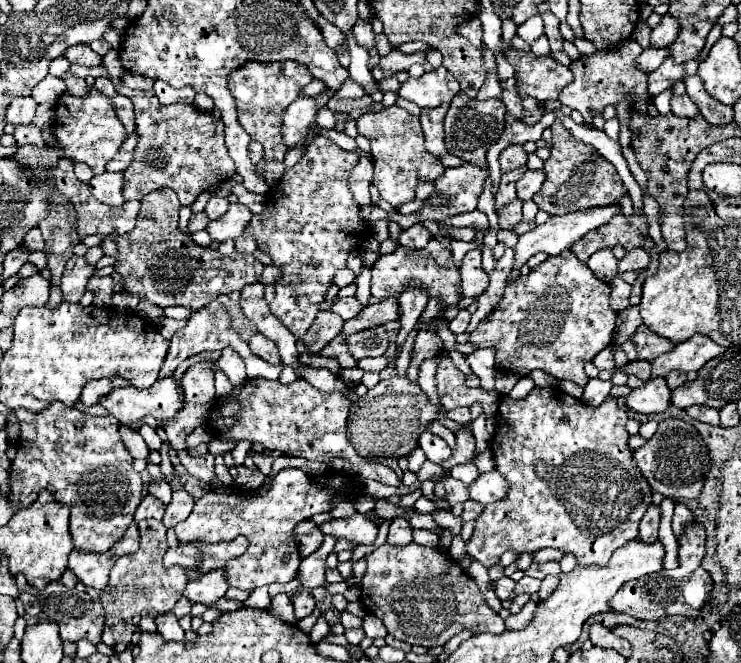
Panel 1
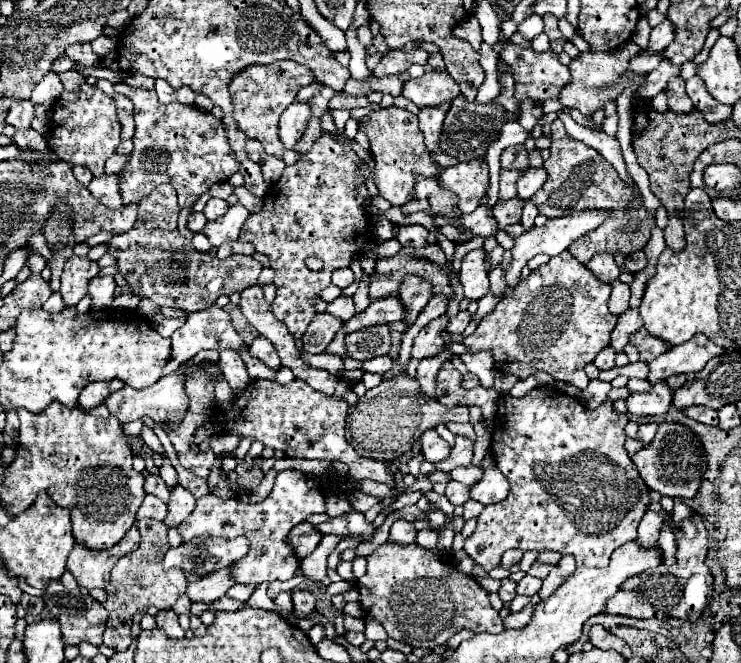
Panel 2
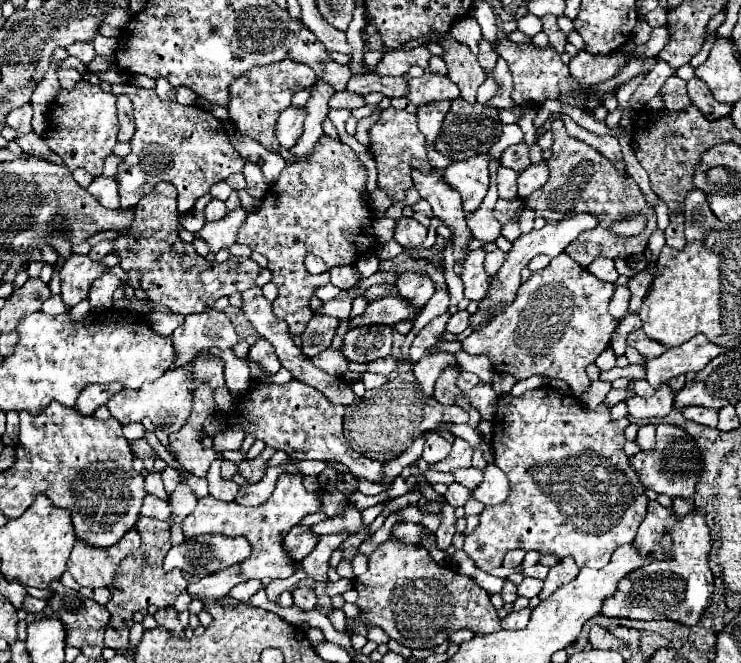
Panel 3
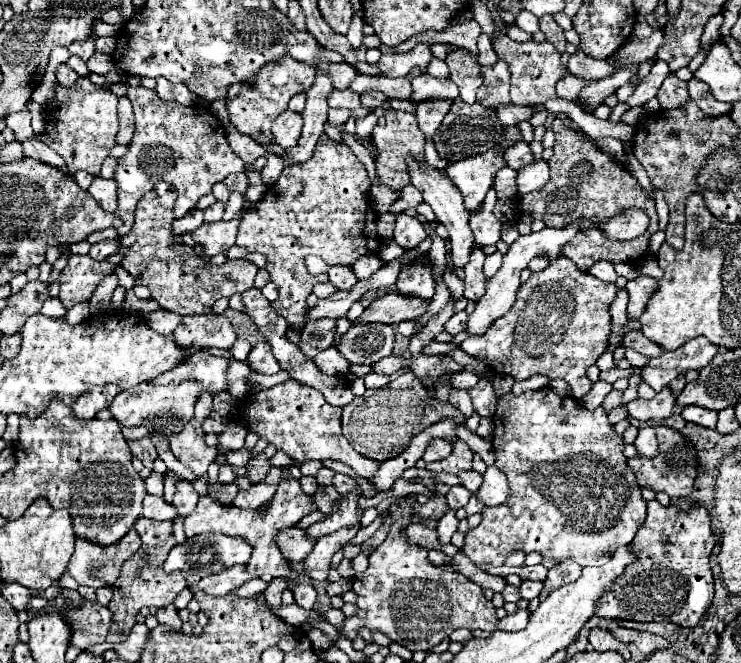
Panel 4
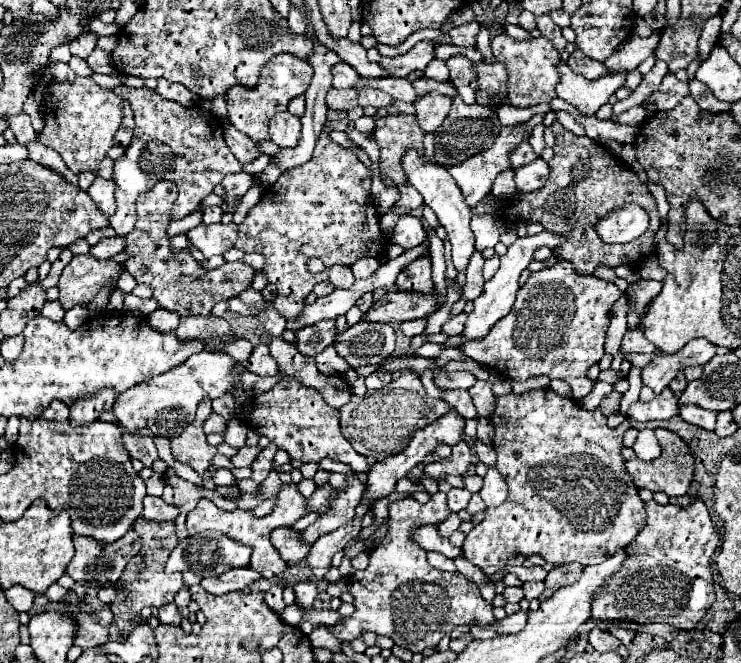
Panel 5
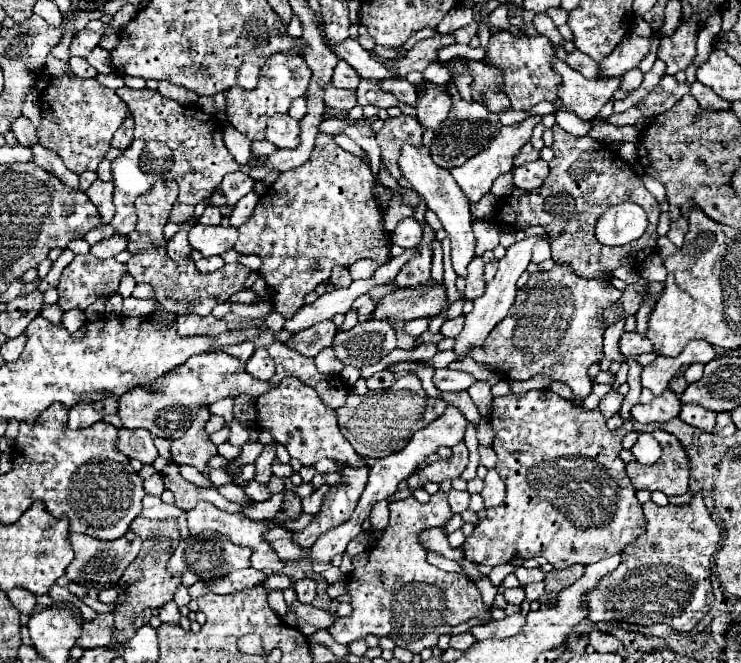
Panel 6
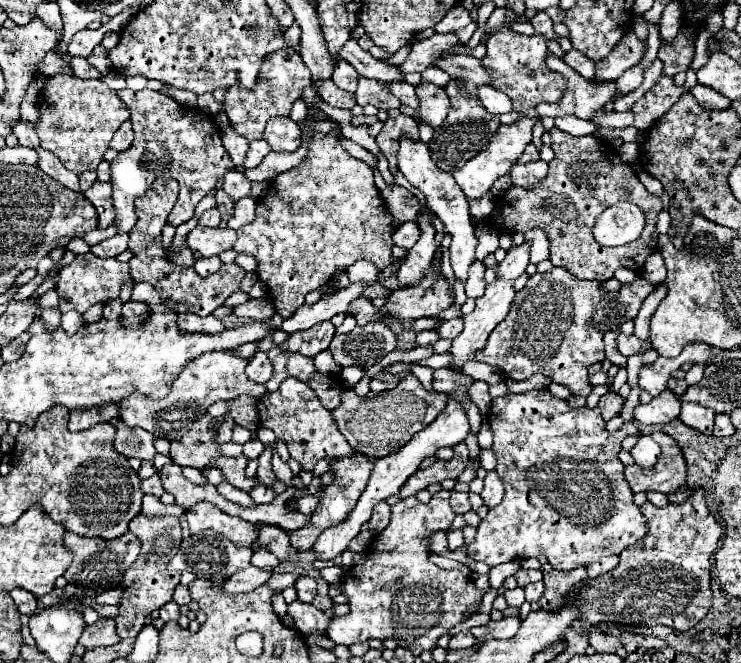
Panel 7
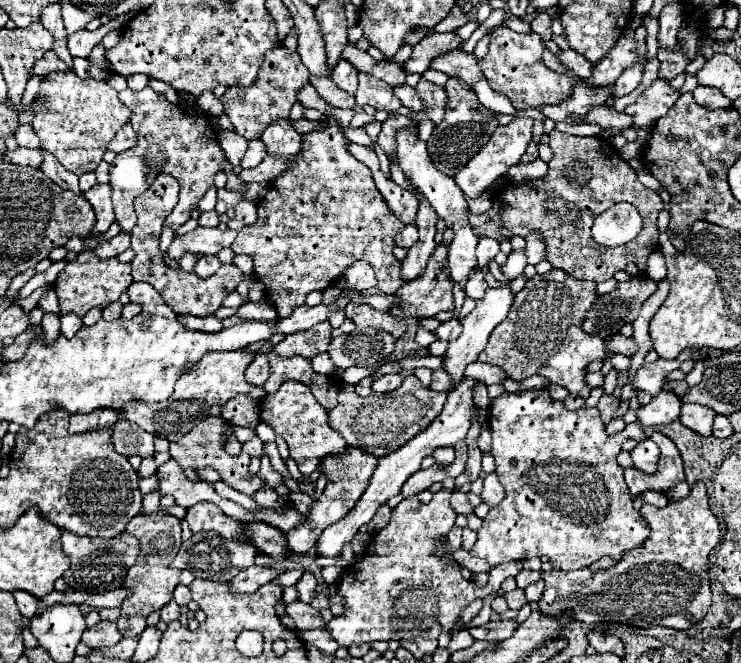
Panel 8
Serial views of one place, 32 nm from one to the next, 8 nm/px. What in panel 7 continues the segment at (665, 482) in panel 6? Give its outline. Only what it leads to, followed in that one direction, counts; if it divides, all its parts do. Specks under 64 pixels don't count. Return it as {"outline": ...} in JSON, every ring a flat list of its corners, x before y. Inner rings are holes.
{"outline":[[652,432,652,438,662,448,660,460,654,470,644,470,636,464,626,466,626,480,632,488,632,492,676,492,680,486,686,484,686,462,680,454,680,448,674,438,670,438,664,432]]}

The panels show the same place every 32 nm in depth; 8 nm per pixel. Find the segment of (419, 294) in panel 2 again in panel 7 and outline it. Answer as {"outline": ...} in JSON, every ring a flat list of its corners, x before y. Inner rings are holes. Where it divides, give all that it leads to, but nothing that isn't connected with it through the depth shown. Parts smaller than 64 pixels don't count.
{"outline":[[424,204,420,214,418,214,418,226,420,226,420,240,414,244,412,250,408,250,406,260,402,262,400,270,398,270,398,280,402,286,408,284,416,284,418,280,422,280,428,272,428,266,434,258,434,252,438,248,438,244,434,242,434,226,432,226,432,210]]}

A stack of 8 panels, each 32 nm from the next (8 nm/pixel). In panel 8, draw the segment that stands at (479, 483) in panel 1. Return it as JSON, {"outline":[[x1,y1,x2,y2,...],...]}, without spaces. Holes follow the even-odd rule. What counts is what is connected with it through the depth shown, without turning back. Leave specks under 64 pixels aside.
{"outline":[[488,474,484,478,484,492,482,492,482,500,490,506,496,506,504,500,506,492,504,492,504,486,498,482,498,476,496,474]]}

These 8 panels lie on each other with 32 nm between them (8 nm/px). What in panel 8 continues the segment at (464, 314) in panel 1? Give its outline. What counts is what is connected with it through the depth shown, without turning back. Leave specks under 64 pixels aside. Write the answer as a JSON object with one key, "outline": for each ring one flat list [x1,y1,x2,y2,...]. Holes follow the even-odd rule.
{"outline":[[452,318,452,320,444,322,444,324,440,324,440,326,434,330,434,336,436,336,436,340,446,340,446,342,450,342,450,340,456,340,456,336,460,336,460,332,462,332,460,320,458,320,458,318]]}

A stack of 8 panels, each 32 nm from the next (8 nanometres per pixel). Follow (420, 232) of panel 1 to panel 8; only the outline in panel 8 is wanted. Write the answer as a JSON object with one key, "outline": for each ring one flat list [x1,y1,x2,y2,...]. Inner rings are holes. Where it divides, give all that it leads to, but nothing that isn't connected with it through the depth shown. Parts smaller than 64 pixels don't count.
{"outline":[[408,224,398,236,396,236,396,246,402,246,402,248,410,248,412,244,416,244,418,240,418,230,414,224]]}

